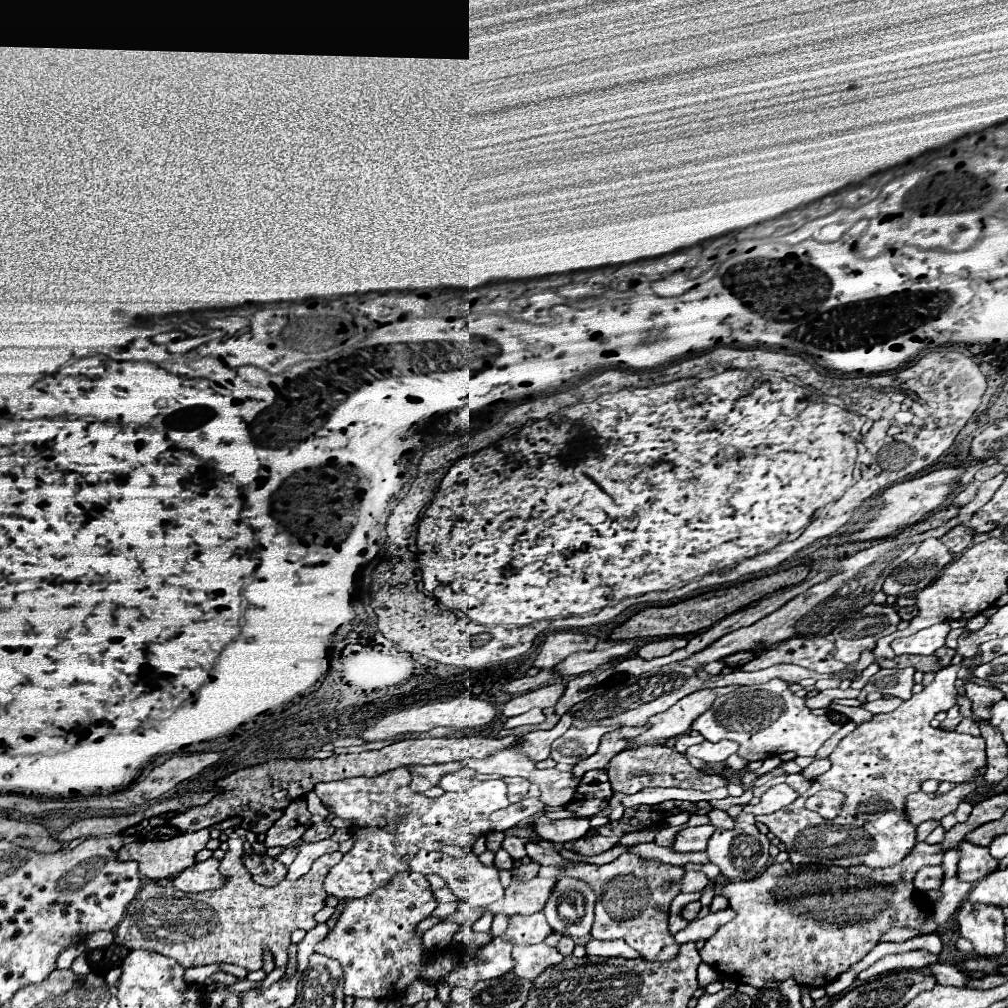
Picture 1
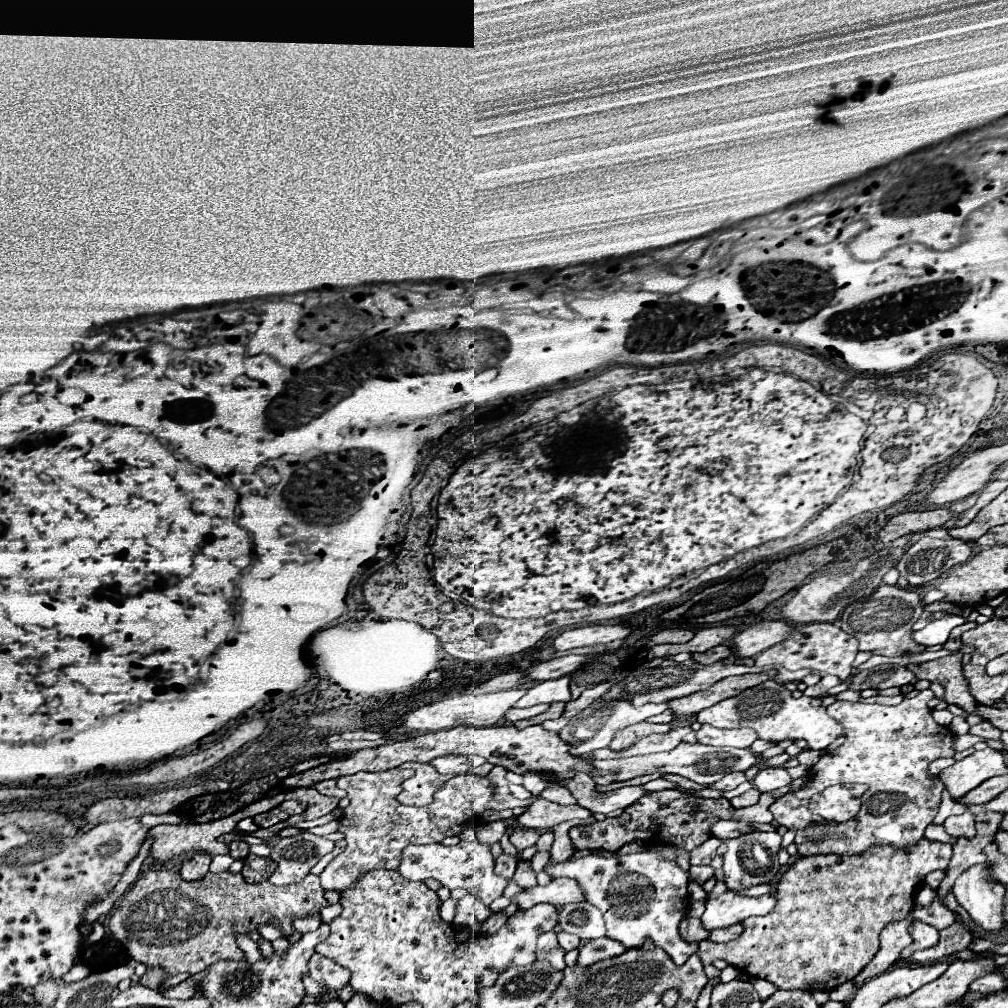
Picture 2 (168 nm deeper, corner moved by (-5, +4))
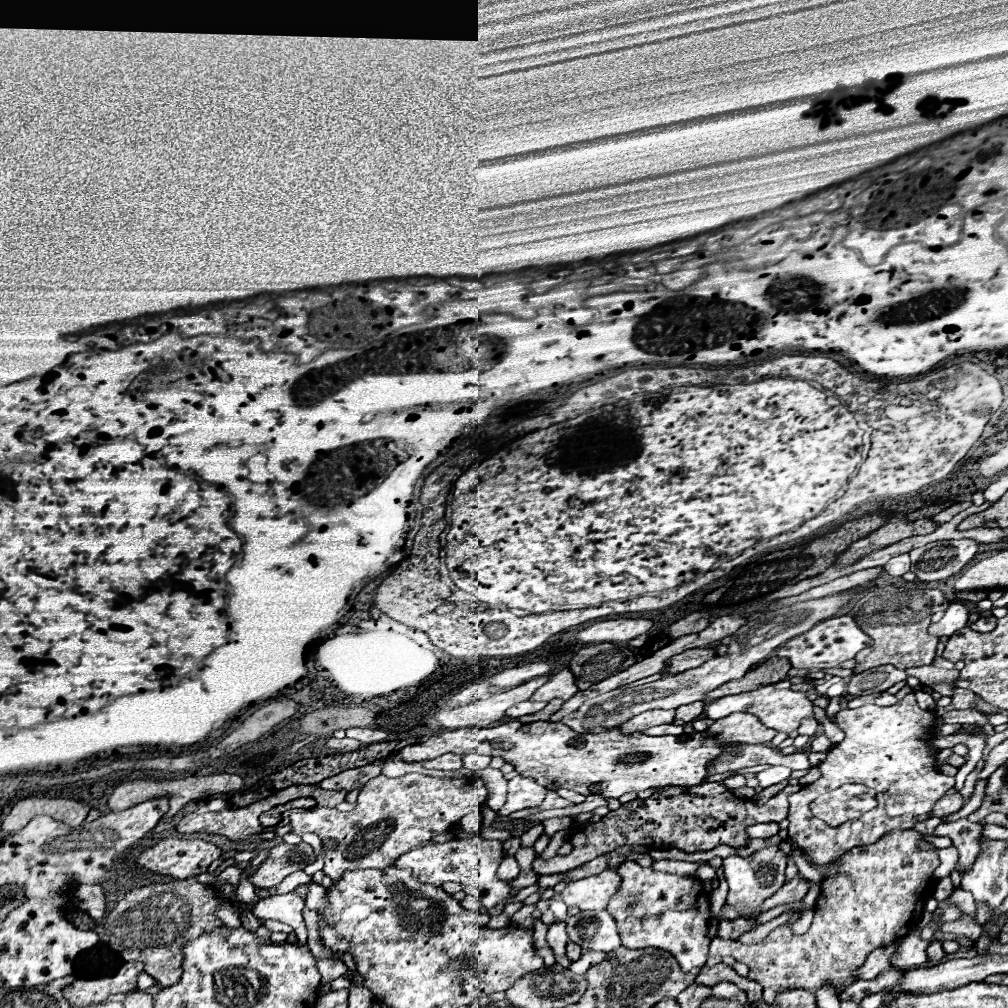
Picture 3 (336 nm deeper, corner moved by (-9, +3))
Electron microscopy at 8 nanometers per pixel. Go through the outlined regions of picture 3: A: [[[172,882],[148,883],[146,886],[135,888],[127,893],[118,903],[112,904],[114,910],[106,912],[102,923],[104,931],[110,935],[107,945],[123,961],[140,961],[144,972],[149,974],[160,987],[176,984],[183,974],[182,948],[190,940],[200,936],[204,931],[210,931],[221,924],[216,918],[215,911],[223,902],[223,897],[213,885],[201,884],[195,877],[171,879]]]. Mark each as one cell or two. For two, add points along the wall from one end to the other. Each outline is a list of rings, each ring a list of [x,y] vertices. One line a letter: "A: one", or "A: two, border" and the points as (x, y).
A: one

